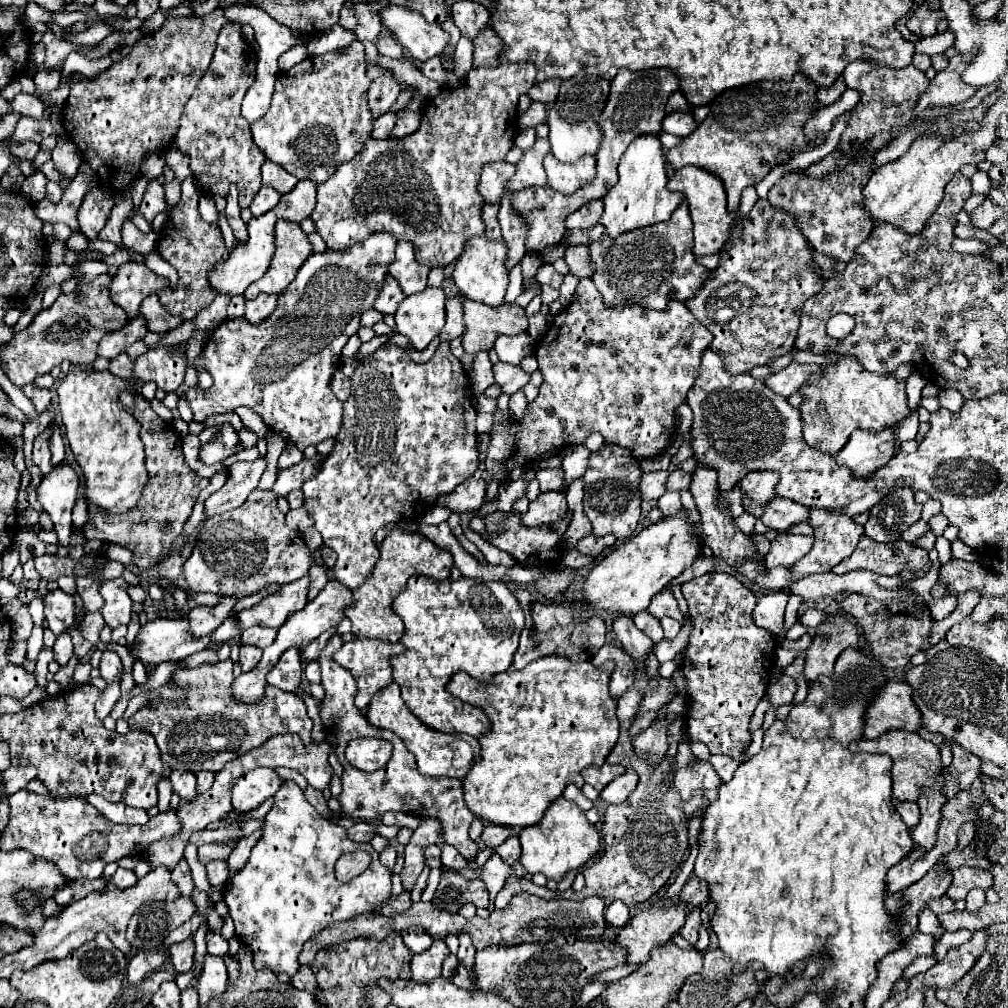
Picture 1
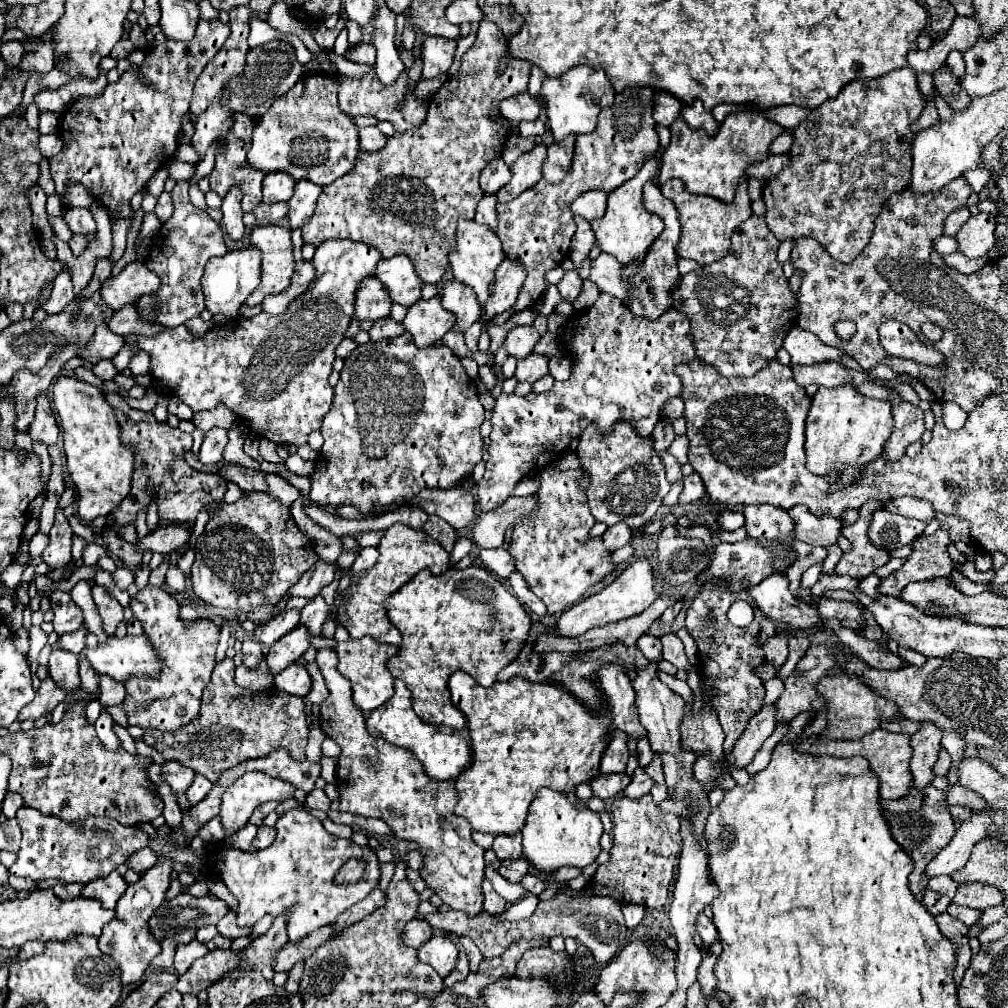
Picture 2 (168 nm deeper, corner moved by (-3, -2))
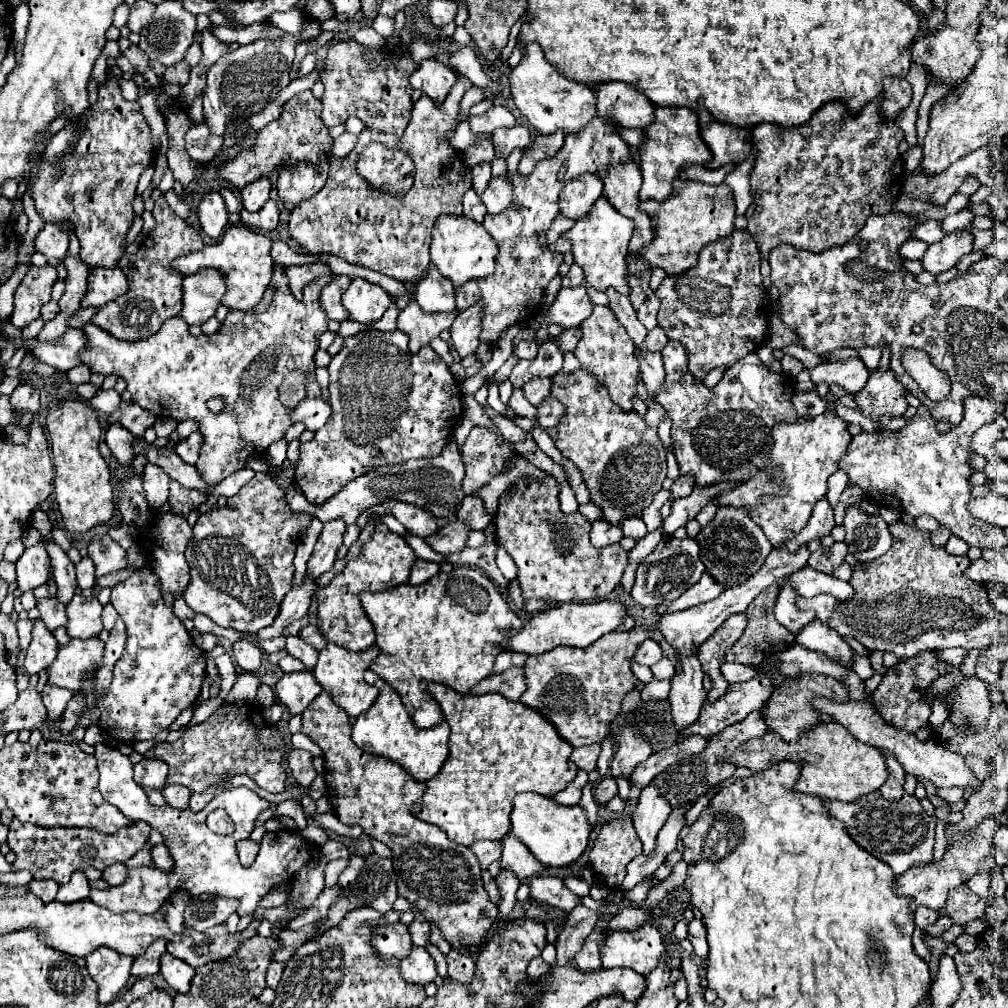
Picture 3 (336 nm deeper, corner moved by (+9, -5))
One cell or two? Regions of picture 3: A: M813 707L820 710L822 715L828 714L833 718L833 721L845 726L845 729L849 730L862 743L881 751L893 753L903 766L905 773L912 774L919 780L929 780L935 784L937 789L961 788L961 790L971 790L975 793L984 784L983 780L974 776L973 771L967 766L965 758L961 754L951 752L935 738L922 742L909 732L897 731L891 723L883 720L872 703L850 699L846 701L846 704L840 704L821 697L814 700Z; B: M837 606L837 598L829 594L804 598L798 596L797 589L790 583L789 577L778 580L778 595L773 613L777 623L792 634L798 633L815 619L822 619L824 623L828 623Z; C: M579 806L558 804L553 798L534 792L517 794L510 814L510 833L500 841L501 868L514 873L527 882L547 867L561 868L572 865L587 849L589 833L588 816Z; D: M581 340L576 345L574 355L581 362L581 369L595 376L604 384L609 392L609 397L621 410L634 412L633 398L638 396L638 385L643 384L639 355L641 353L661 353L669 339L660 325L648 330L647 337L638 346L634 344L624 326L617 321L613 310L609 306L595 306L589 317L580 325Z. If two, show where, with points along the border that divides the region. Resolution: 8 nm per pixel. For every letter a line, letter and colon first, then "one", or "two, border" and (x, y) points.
A: one
B: two, border (798, 596), (796, 604), (803, 610), (812, 610), (816, 618)
C: two, border (510, 833), (529, 850), (546, 867)
D: one

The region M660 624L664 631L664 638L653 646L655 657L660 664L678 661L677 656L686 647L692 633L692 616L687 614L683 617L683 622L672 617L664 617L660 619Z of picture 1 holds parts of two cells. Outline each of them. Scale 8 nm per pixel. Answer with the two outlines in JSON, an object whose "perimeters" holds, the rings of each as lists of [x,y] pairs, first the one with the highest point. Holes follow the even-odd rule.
{"perimeters":[[[[689,614],[683,617],[681,622],[681,628],[676,637],[659,641],[653,648],[655,649],[655,657],[660,664],[666,664],[667,662],[678,661],[678,654],[684,649],[688,643],[690,635],[692,633],[693,620]]],[[[664,617],[663,619],[660,619],[660,624],[664,631],[663,640],[669,640],[676,637],[681,628],[681,622],[677,619],[672,619],[672,617]]]]}

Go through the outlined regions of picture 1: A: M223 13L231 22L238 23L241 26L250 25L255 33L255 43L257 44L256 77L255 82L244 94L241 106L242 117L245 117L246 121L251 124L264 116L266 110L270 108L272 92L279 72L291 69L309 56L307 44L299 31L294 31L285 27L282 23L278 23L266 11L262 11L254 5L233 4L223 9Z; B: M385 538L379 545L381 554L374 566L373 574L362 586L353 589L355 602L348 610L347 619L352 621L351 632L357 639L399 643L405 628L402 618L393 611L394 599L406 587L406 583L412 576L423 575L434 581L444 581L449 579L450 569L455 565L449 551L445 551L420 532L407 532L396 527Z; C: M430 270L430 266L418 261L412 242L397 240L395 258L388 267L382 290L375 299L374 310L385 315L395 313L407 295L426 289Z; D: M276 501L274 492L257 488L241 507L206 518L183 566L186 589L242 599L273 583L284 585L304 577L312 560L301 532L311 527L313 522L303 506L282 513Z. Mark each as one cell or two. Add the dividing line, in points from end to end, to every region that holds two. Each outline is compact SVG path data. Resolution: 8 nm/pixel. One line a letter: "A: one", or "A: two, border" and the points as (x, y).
A: two, border (304, 41), (290, 46), (276, 60), (277, 68), (280, 71)
B: one
C: two, border (388, 275), (395, 280), (406, 295)
D: two, border (285, 513), (284, 523), (300, 532)

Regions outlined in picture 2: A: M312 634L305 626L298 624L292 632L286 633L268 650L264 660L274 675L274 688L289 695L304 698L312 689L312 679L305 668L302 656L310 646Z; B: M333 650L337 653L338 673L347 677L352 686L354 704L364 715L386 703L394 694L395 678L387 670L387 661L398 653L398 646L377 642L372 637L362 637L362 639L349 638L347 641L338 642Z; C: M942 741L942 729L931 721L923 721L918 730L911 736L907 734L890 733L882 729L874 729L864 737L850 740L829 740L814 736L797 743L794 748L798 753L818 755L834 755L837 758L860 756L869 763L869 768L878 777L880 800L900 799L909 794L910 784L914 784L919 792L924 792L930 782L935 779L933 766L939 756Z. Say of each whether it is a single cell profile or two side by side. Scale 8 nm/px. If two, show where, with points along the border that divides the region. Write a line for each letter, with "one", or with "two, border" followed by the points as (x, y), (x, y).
A: two, border (301, 661), (287, 665), (274, 675)
B: one
C: two, border (910, 736), (909, 744), (912, 749), (912, 755), (909, 767), (913, 782)

